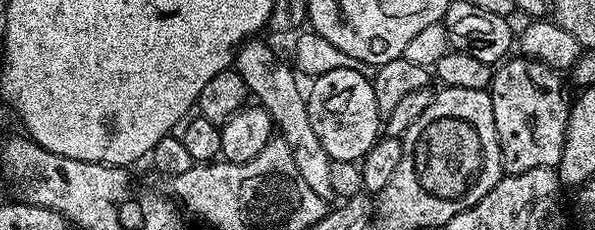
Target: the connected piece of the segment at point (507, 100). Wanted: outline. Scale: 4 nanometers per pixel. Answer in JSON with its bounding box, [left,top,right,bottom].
[490,55,570,174]

